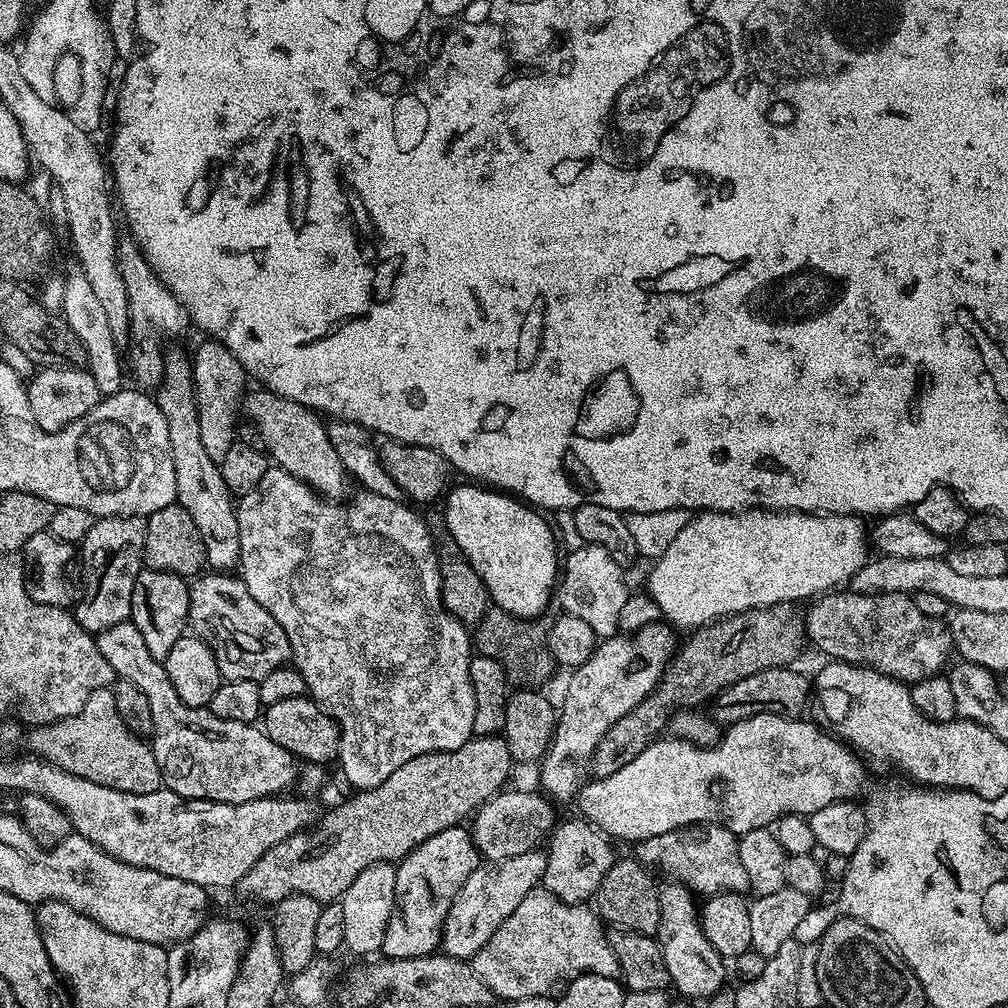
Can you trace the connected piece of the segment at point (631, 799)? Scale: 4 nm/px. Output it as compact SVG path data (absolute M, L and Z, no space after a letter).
M763 712L762 714L754 714L745 720L739 720L737 724L731 725L715 744L707 746L691 744L688 740L679 738L667 738L668 740L657 738L652 741L650 746L646 746L646 750L642 750L642 754L638 754L638 758L634 758L634 762L629 762L626 766L622 766L622 770L614 770L614 774L603 778L589 779L584 787L581 788L578 797L578 805L580 804L579 815L587 820L593 828L599 828L606 837L614 838L614 836L617 836L620 840L632 840L631 842L639 842L646 838L654 838L658 834L674 832L677 828L707 826L709 824L722 826L739 838L755 828L767 828L775 825L776 821L785 814L807 817L810 812L808 800L816 800L815 802L855 801L857 798L860 798L856 796L862 795L864 787L868 784L868 772L864 769L865 761L858 758L857 753L844 741L836 739L835 736L825 731L819 723L816 724L811 724L808 718L793 718Z

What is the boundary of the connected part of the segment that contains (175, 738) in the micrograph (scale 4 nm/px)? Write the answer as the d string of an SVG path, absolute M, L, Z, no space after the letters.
M125 622L110 626L110 630L95 633L94 639L102 658L110 662L117 677L134 682L146 698L150 698L152 753L160 767L163 787L186 800L211 800L213 804L241 804L261 800L267 796L276 798L292 783L297 783L297 757L292 756L278 742L264 733L256 724L230 722L230 718L218 718L211 707L186 706L170 682L162 661L146 650L146 641L138 634L138 626Z

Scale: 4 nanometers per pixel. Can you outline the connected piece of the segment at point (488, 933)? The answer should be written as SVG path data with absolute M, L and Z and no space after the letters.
M533 850L526 854L514 854L514 858L481 863L474 874L462 882L462 890L458 890L452 899L440 939L443 955L463 961L476 956L478 950L490 942L494 930L498 930L498 926L502 926L502 922L518 910L518 902L522 902L526 894L537 891L544 878L547 857L547 851Z

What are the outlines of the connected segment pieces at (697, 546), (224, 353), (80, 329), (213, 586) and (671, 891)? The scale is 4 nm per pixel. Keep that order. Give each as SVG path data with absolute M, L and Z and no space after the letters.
M750 508L742 512L701 512L689 519L688 525L670 542L662 555L655 557L652 573L648 576L647 595L658 606L661 617L671 624L673 629L688 628L687 630L699 630L714 620L723 620L726 616L733 616L739 612L745 612L751 608L773 608L775 604L792 604L796 600L811 601L821 594L827 594L843 582L851 581L856 572L862 570L864 564L870 560L870 544L866 539L866 524L859 516L826 516L810 512L774 512L763 508Z
M208 338L191 353L192 381L196 387L196 405L198 406L198 426L202 429L202 446L206 446L206 454L220 461L226 458L230 446L238 443L236 436L236 415L242 412L246 395L244 380L246 373L242 362L234 358L234 354L224 344Z
M72 266L68 277L63 277L62 283L64 294L59 311L70 326L70 330L74 330L74 334L78 334L78 342L82 342L82 347L86 350L87 372L94 378L101 397L118 394L126 384L126 380L124 380L126 366L125 363L123 366L120 362L121 349L114 336L110 334L110 322L106 322L106 313L100 299L94 295L94 290L86 279L86 274L82 274L82 270L78 266Z
M200 574L191 581L188 628L191 635L198 637L214 654L218 670L224 680L265 680L275 668L285 667L291 661L292 647L286 638L286 630L274 622L274 618L250 594L250 590L236 574Z
M668 882L665 885L660 888L661 922L654 936L662 950L662 958L666 958L668 979L671 987L680 991L677 993L681 997L692 1002L707 1001L709 996L725 987L725 957L720 956L714 946L710 946L702 930L698 900L692 889L679 882Z

